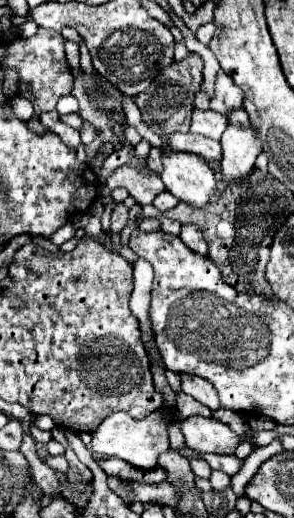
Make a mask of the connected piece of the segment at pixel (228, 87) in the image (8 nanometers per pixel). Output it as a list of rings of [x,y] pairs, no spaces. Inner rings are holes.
[[[220,71],[216,79],[216,97],[210,101],[210,109],[222,115],[242,109],[242,89],[238,89],[238,85],[234,85],[224,71]]]

